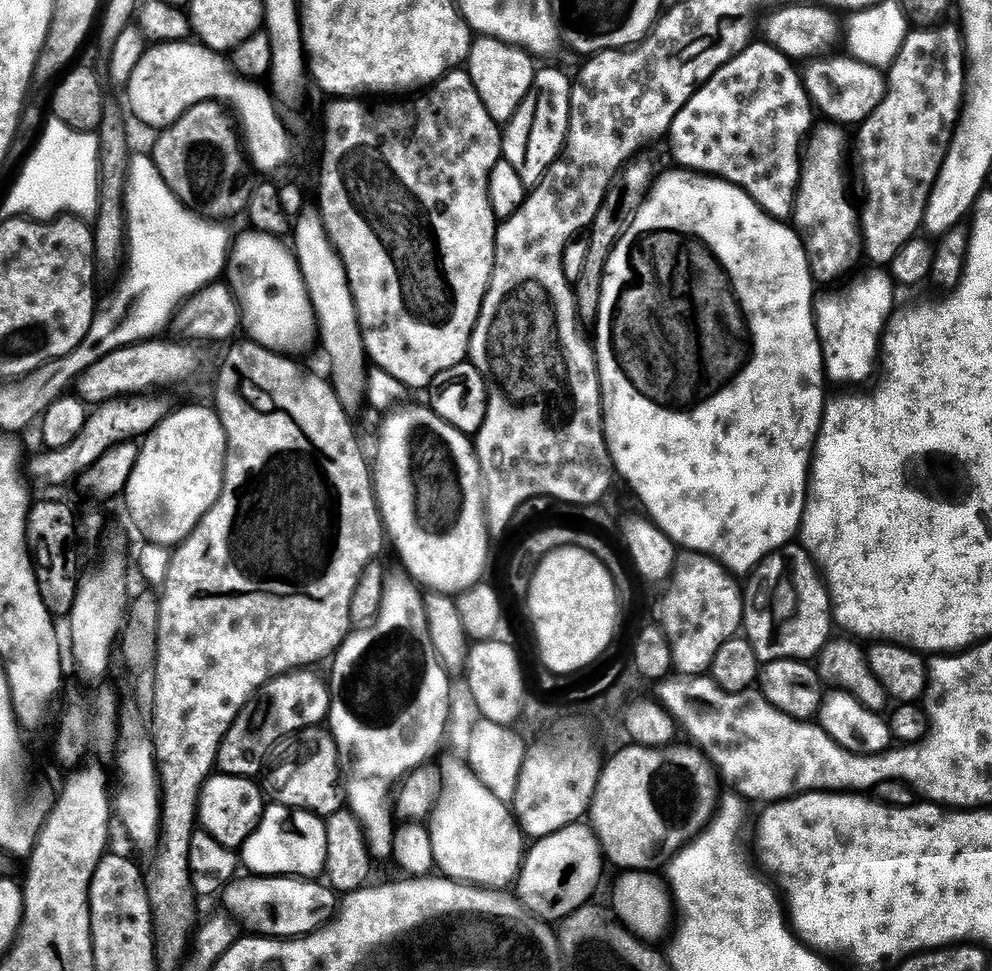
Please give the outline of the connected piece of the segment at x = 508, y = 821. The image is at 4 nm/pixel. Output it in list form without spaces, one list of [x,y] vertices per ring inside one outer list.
[[[448,756],[438,764],[442,787],[430,817],[436,868],[444,871],[441,873],[447,879],[459,880],[461,884],[507,889],[515,885],[520,875],[520,865],[526,855],[526,837],[516,823],[513,809],[499,801],[461,757],[460,760]]]

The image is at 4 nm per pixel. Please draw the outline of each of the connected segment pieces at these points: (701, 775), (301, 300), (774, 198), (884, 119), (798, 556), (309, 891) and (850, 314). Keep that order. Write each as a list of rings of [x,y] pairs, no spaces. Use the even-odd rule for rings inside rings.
[[[673,742],[664,748],[627,746],[612,757],[607,757],[592,799],[590,827],[600,839],[605,861],[611,867],[613,864],[620,868],[616,870],[652,872],[663,869],[685,844],[695,840],[712,823],[721,795],[718,773],[712,761],[699,748],[680,743]]]
[[[248,230],[245,236],[240,236],[237,240],[235,237],[228,253],[226,283],[240,306],[240,319],[243,331],[248,331],[245,332],[247,339],[281,354],[304,352],[312,343],[317,343],[316,310],[306,288],[302,270],[296,261],[295,251],[281,237],[267,236],[265,232],[255,230]]]
[[[749,44],[746,50],[726,62],[726,66],[719,68],[694,93],[690,102],[682,106],[678,118],[674,118],[670,133],[672,156],[680,163],[677,165],[681,169],[718,176],[721,180],[737,184],[769,216],[785,222],[791,221],[794,216],[796,194],[800,190],[802,149],[813,127],[814,105],[796,68],[797,65],[773,44]]]
[[[924,26],[919,30],[909,31],[908,36],[902,42],[902,50],[898,50],[898,58],[894,58],[892,67],[887,69],[887,88],[881,105],[868,118],[859,125],[860,133],[856,136],[856,148],[860,151],[860,172],[864,175],[864,208],[862,204],[862,215],[860,227],[862,229],[862,248],[873,260],[873,265],[888,266],[892,259],[902,251],[911,240],[917,239],[918,233],[924,227],[924,215],[926,206],[930,202],[930,194],[934,190],[934,182],[938,182],[938,174],[942,170],[942,162],[946,162],[946,154],[950,150],[952,136],[956,132],[956,124],[960,120],[960,110],[964,106],[964,86],[966,83],[966,53],[964,51],[964,37],[961,29],[944,28],[945,26]]]
[[[793,542],[781,548],[779,552],[771,552],[747,577],[748,585],[743,585],[744,623],[743,635],[754,646],[754,654],[762,662],[770,660],[803,660],[815,661],[820,651],[833,639],[834,617],[832,614],[832,597],[812,559],[799,543]]]
[[[254,876],[248,880],[237,878],[224,889],[222,901],[223,911],[227,913],[241,929],[249,928],[249,933],[265,938],[299,938],[308,936],[324,927],[338,911],[338,896],[327,883],[316,878],[297,878],[294,876]]]
[[[872,271],[876,272],[868,272],[857,280],[849,279],[840,286],[845,288],[837,287],[835,290],[825,291],[828,292],[825,296],[815,297],[816,329],[824,355],[824,371],[831,383],[833,380],[836,384],[863,385],[860,384],[863,380],[871,378],[872,367],[875,364],[877,367],[884,329],[888,327],[897,307],[898,288],[887,271]],[[836,290],[837,292],[832,292]]]

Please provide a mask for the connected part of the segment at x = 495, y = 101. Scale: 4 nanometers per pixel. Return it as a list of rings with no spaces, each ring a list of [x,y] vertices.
[[[477,35],[466,61],[466,71],[474,82],[474,90],[478,90],[478,98],[482,98],[482,106],[486,106],[490,118],[501,126],[509,124],[518,114],[519,107],[534,86],[537,69],[537,61],[523,48],[516,48],[493,36]]]

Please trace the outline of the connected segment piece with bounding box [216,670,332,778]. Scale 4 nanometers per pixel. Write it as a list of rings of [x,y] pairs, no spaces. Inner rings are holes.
[[[297,670],[278,676],[269,684],[263,684],[253,696],[252,701],[238,714],[238,718],[224,735],[218,750],[216,768],[221,776],[259,777],[272,747],[287,736],[295,737],[306,728],[323,725],[332,705],[329,685],[312,670]]]

